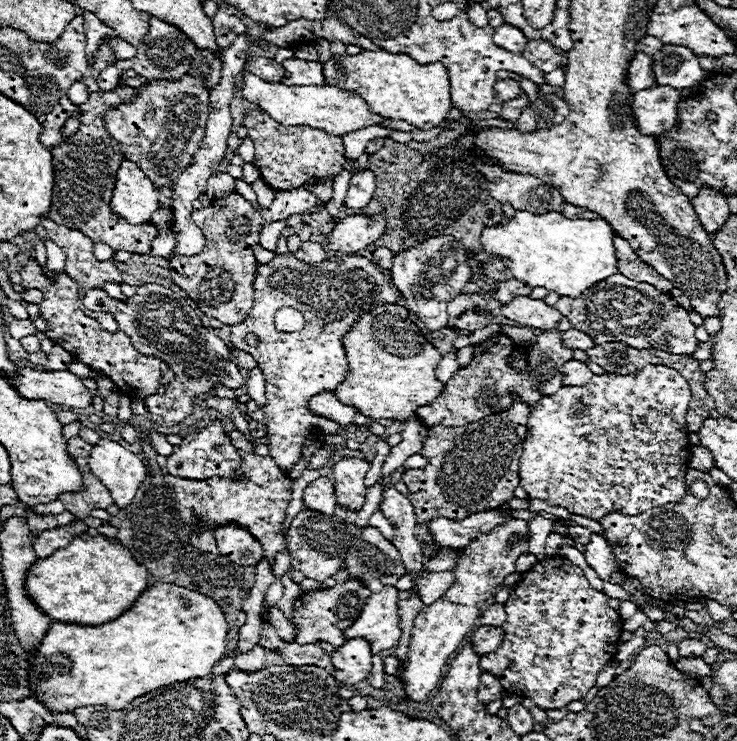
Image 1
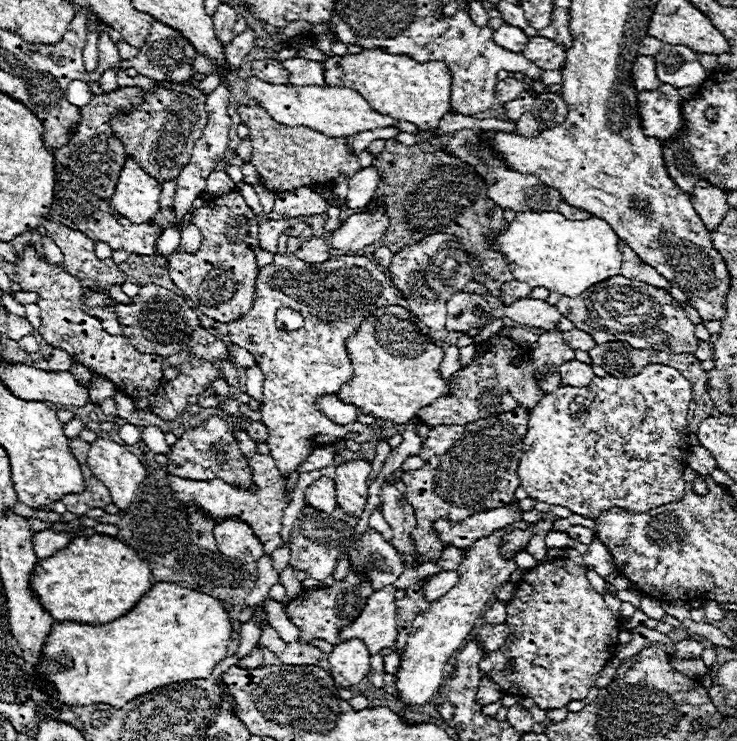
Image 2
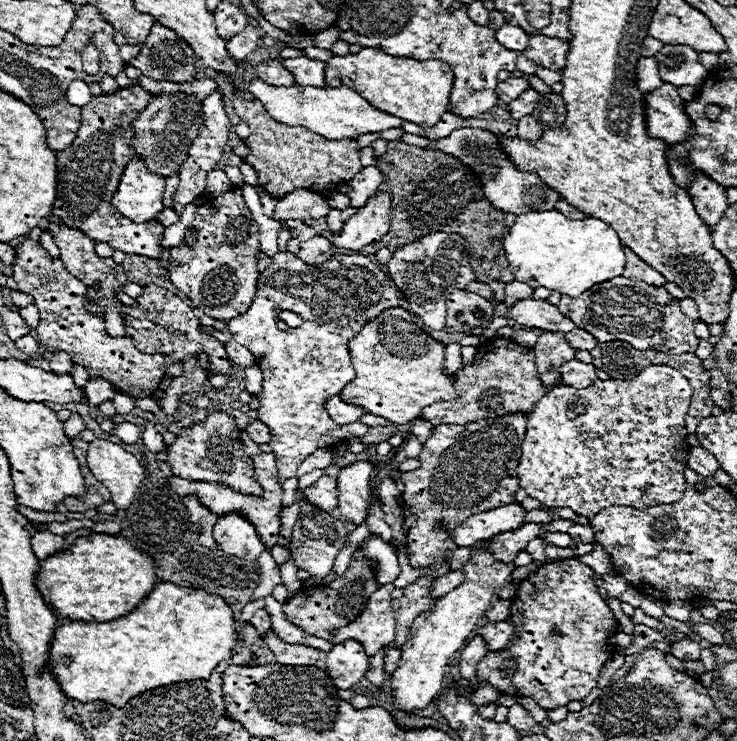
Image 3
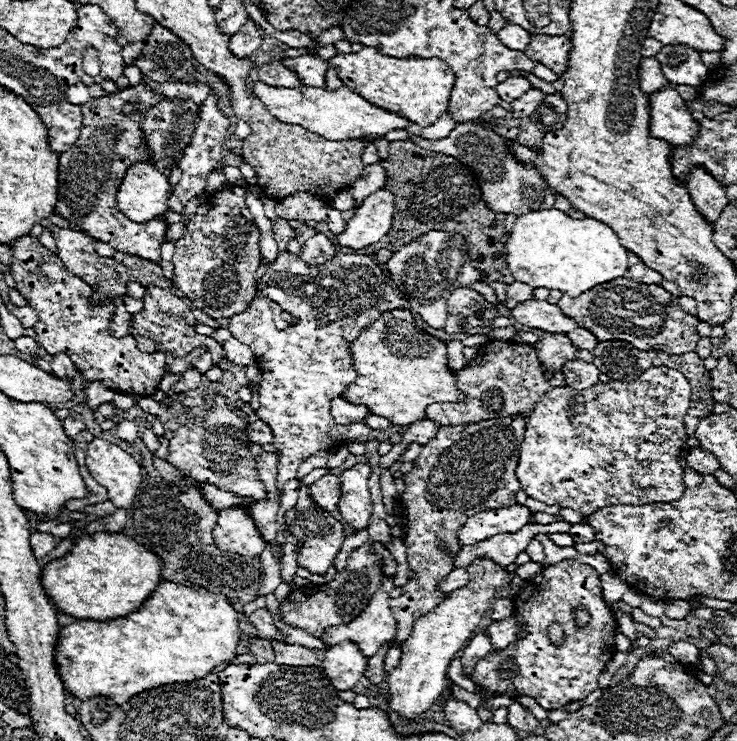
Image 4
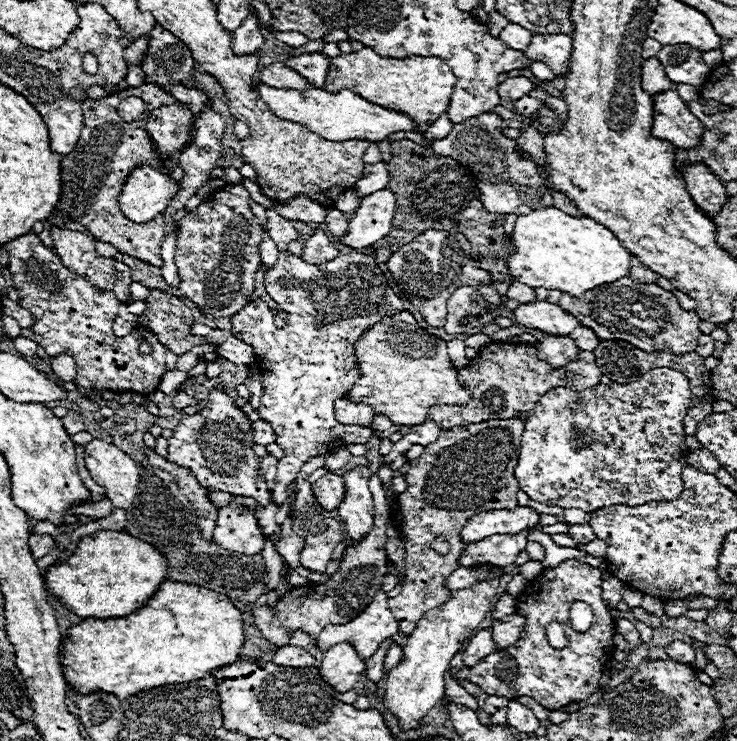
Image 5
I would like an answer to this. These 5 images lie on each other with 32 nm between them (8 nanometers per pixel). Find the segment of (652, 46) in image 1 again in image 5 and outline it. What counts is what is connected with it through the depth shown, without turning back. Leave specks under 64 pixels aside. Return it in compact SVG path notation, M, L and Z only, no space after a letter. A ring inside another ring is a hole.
M646 38L642 42L642 58L654 58L660 52L660 48L662 48L660 42L656 42L654 38Z

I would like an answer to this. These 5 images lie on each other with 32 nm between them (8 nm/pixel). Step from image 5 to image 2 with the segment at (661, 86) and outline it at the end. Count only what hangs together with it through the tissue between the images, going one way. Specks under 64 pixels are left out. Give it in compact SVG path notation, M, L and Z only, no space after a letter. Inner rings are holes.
M638 56L632 66L632 86L642 92L642 90L652 90L658 88L660 82L654 78L654 58L652 56Z

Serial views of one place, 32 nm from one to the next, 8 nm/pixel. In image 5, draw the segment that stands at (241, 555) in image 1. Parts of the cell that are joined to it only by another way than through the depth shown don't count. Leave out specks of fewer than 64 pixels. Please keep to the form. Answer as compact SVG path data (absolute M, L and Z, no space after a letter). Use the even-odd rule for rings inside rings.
M236 496L234 502L218 510L218 522L214 528L214 542L224 550L242 552L254 556L264 550L264 538L254 518L254 498Z

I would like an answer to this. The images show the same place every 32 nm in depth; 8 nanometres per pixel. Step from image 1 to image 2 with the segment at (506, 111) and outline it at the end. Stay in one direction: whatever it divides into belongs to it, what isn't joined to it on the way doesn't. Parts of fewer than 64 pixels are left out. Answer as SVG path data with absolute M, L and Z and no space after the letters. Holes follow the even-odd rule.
M522 92L522 98L516 98L514 102L504 104L504 114L516 122L526 110L532 110L532 104L534 104L534 98L530 94Z

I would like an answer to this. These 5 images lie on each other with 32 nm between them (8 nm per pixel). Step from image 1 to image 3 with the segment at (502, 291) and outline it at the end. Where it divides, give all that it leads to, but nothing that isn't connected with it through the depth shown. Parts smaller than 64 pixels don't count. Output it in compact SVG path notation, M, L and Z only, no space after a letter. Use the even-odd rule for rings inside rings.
M514 280L514 282L508 282L504 286L504 296L506 296L504 304L512 306L514 302L518 302L518 298L530 298L532 296L532 288L528 284L524 284L524 282Z

